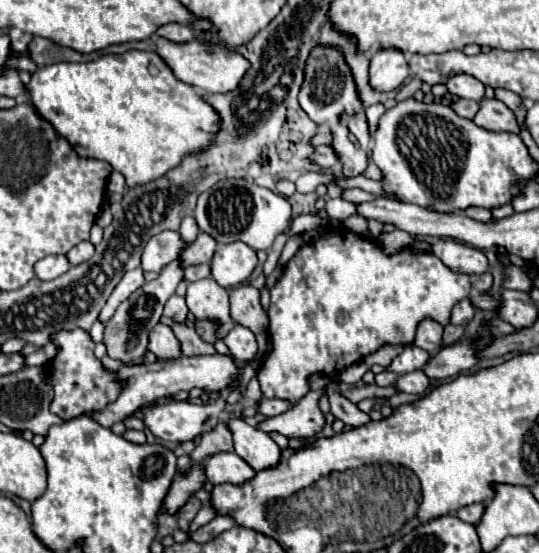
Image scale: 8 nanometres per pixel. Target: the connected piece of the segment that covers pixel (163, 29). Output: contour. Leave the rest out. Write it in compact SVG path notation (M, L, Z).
M167 23L167 25L161 25L157 29L157 35L169 39L169 41L175 41L175 43L185 43L185 41L191 41L195 37L193 29L183 25L183 23Z

